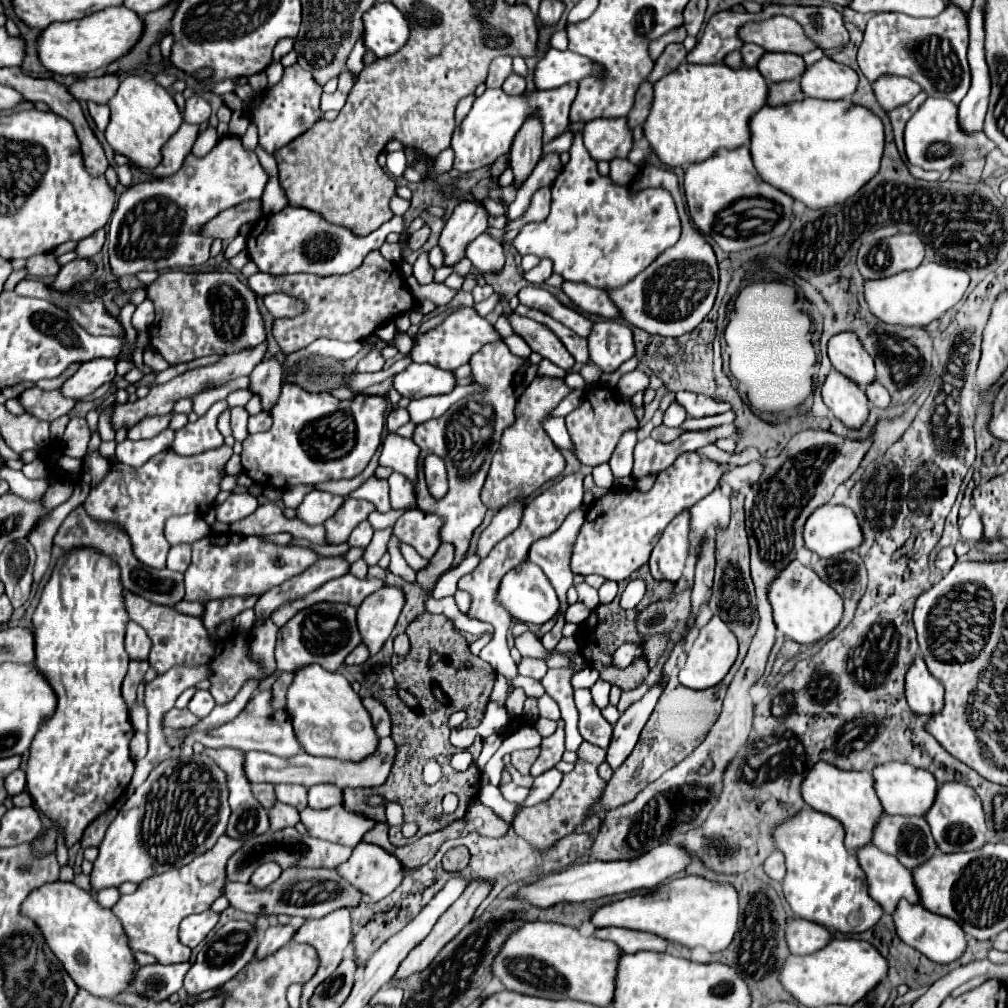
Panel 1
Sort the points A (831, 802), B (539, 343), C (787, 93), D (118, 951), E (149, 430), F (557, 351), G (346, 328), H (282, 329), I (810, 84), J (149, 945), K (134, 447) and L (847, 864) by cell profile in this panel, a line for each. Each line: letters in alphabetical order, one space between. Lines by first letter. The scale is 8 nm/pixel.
A
B F
C
D
E
G H
I
J
K
L

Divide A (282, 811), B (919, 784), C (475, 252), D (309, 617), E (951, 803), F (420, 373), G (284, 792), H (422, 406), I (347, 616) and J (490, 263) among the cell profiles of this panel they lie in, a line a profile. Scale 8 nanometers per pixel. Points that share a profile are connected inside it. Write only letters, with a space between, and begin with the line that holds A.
A
B
C J
D I
E
F
G
H

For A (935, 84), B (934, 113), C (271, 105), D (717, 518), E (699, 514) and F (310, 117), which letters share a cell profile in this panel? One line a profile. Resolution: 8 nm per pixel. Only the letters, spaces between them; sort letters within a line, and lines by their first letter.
A
B
C F
D E

